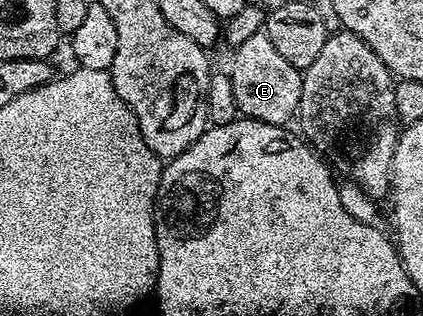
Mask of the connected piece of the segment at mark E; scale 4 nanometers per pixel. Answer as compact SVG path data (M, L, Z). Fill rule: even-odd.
M264 32L251 35L247 43L236 46L233 57L231 76L235 87L235 103L241 117L249 117L253 121L262 121L272 125L284 126L285 121L294 120L301 107L302 70L291 67L279 51L267 39Z

